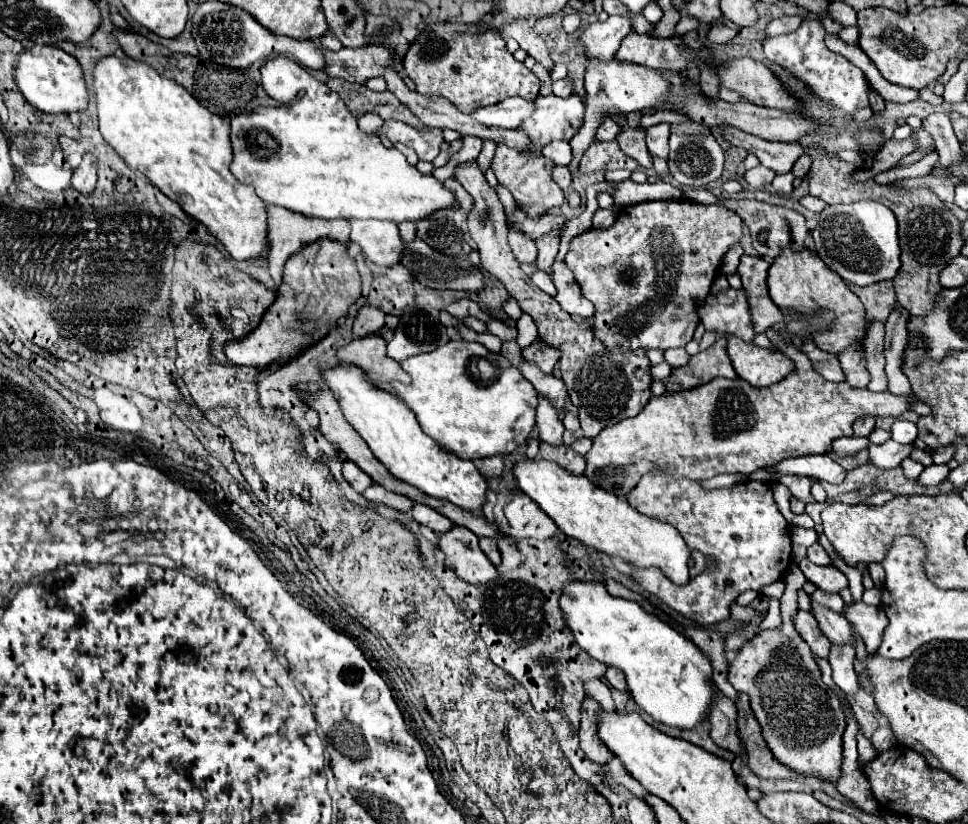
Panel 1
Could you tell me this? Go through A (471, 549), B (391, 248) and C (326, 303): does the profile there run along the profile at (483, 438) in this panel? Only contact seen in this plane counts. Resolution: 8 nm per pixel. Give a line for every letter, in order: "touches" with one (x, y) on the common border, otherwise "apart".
A: apart
B: apart
C: apart

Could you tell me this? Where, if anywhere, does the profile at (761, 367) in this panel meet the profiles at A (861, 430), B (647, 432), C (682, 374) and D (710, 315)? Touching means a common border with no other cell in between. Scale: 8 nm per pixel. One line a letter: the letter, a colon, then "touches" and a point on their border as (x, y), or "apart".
A: apart
B: touches (774, 382)
C: touches (729, 357)
D: touches (740, 338)

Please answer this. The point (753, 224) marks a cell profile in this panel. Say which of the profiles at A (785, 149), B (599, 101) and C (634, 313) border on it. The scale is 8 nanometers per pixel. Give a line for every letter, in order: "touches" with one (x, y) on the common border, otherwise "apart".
A: apart
B: apart
C: touches (734, 212)

